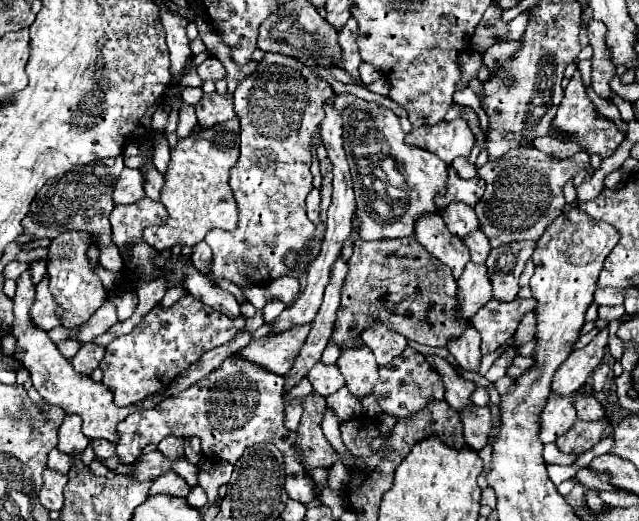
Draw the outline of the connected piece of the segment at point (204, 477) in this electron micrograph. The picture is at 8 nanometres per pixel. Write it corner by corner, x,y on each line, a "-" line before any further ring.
217,462
209,471
199,470
198,483
205,488
209,502
219,502
217,490
221,484
229,482
231,470
233,470
233,466
225,464
225,462

